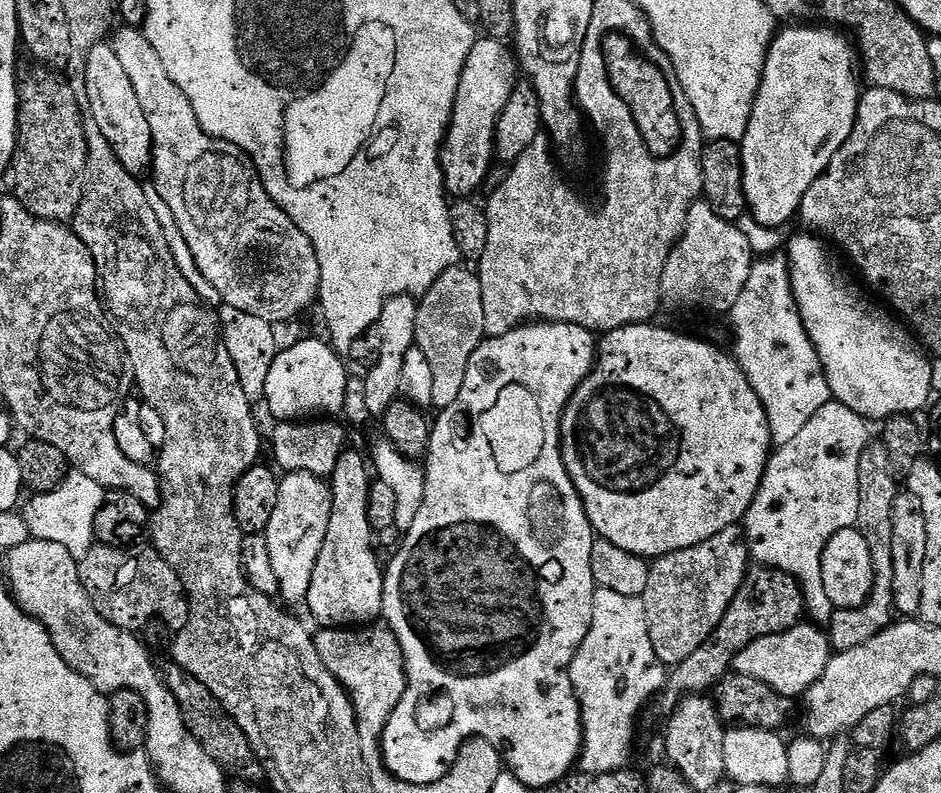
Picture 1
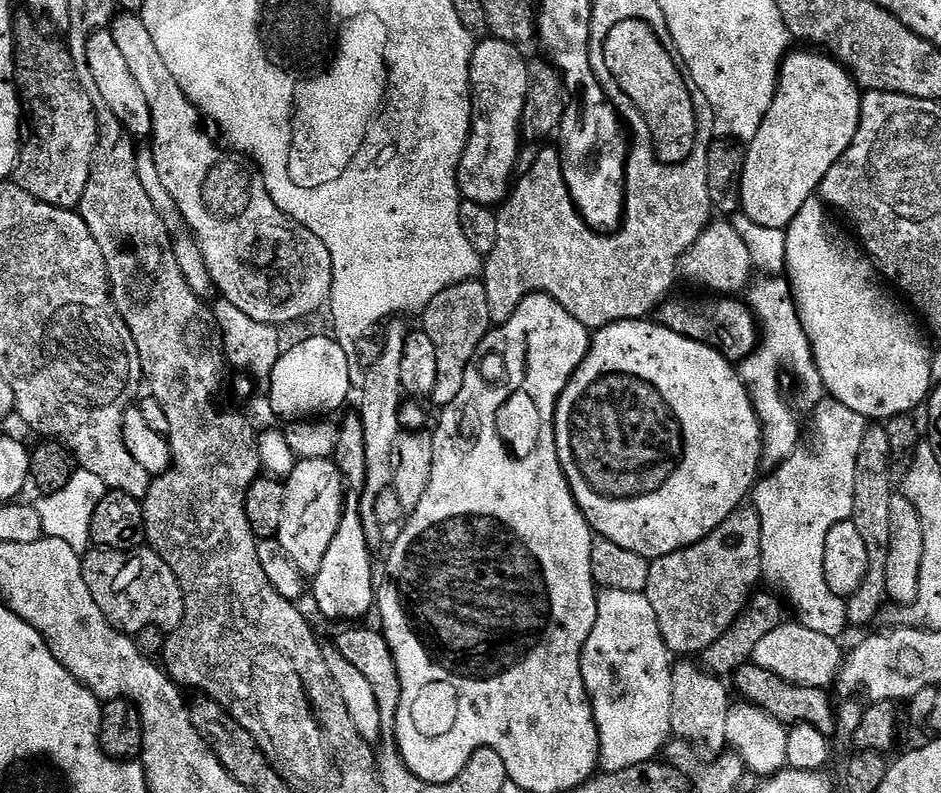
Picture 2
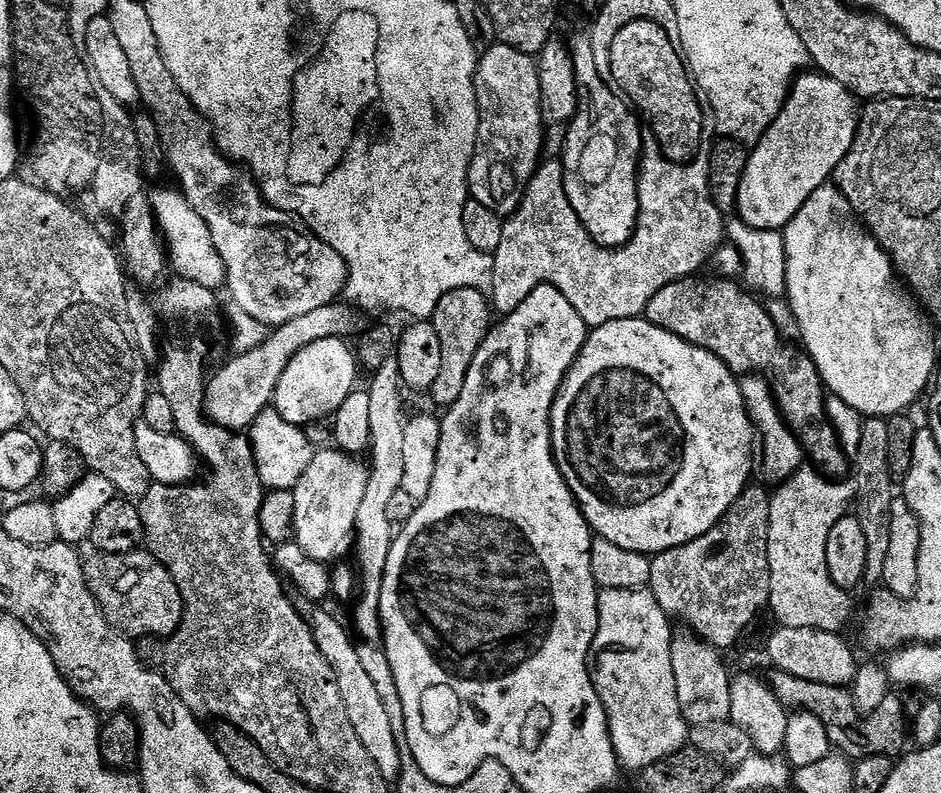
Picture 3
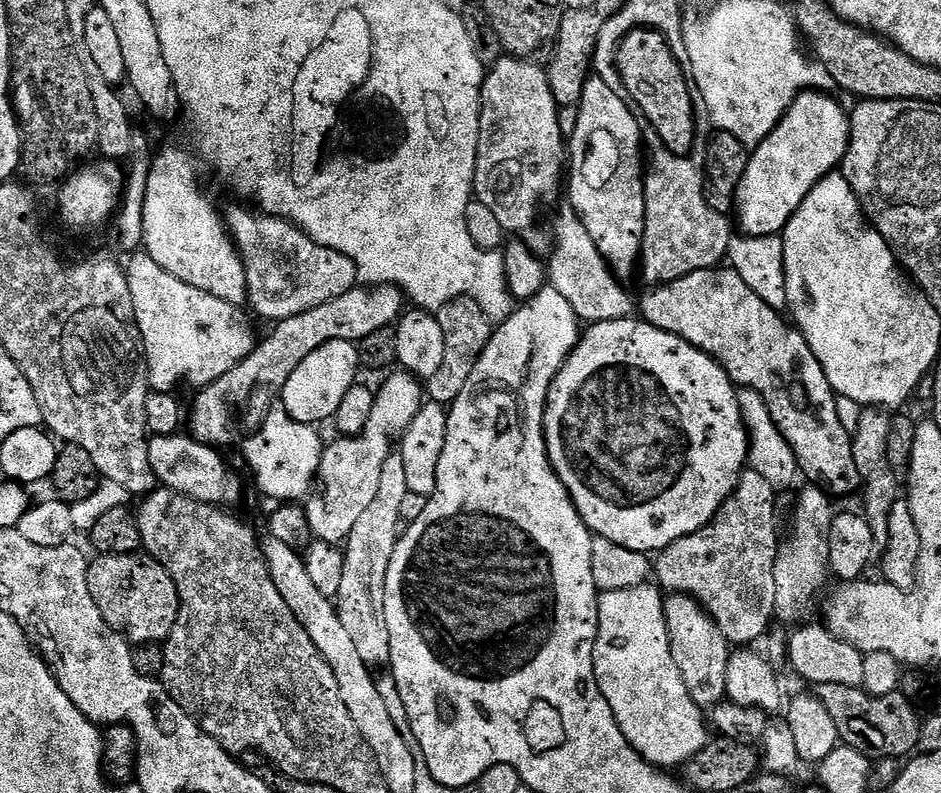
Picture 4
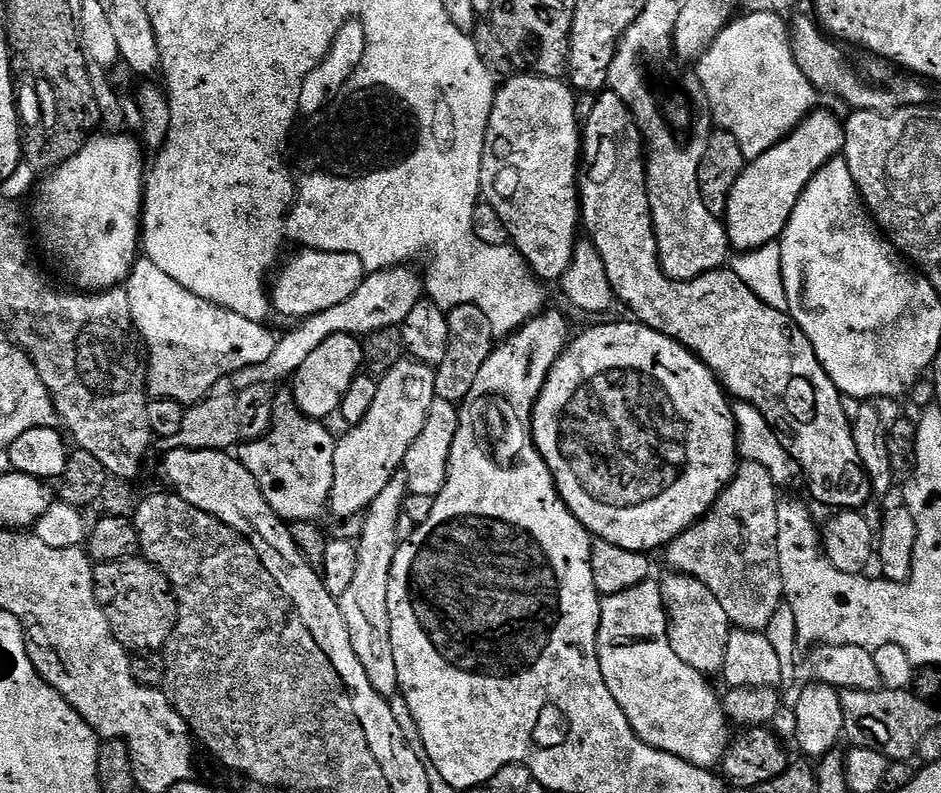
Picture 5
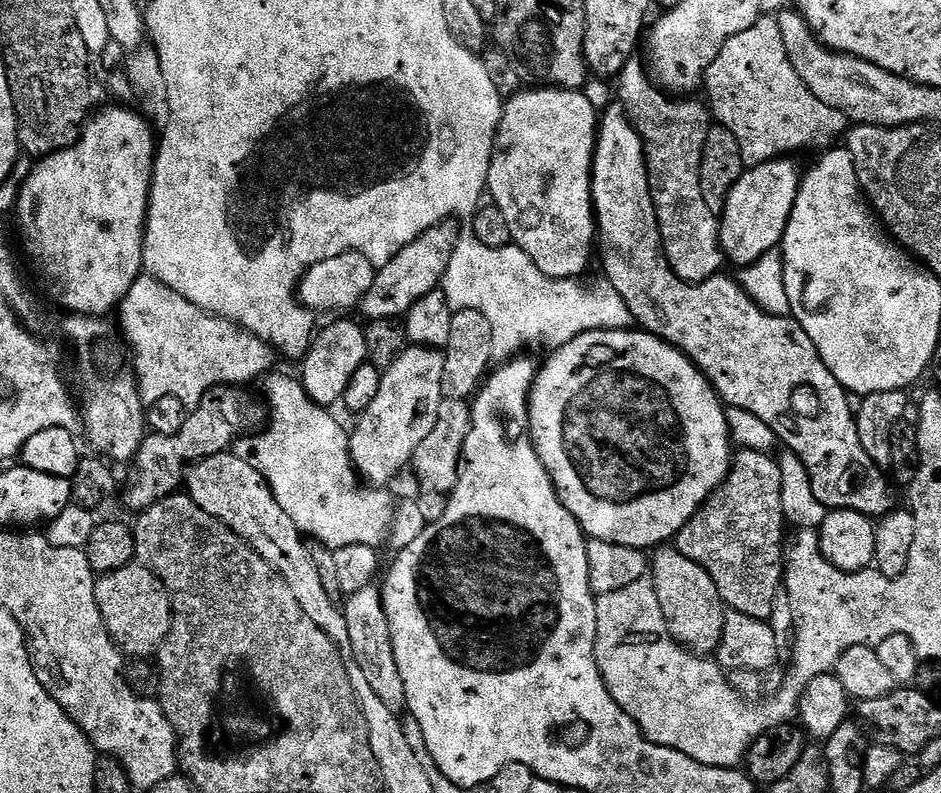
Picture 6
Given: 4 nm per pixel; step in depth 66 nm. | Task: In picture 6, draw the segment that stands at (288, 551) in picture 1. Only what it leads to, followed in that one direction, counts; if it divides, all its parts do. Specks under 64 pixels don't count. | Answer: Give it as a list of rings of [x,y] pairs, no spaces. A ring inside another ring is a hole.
[[[409,346],[404,353],[383,373],[381,378],[381,388],[374,397],[374,402],[370,403],[368,409],[359,413],[356,429],[351,429],[348,442],[348,453],[352,456],[353,469],[369,485],[388,486],[388,483],[407,469],[412,463],[414,450],[418,450],[418,445],[434,430],[434,422],[438,422],[438,410],[444,401],[442,394],[442,370],[444,369],[444,353],[434,348],[421,348],[419,346]]]

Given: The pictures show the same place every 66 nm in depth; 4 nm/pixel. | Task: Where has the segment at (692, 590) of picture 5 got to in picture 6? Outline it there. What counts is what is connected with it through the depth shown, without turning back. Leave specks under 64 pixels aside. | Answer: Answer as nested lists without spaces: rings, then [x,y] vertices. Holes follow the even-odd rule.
[[[661,546],[651,557],[650,579],[658,594],[658,606],[662,606],[667,635],[697,654],[715,653],[724,633],[726,605],[708,571],[675,546]]]

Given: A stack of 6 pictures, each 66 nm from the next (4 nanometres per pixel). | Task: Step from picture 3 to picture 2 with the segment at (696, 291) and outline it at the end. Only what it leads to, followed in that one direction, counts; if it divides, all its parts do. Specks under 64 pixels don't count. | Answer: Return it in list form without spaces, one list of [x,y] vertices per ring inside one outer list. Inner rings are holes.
[[[668,298],[658,309],[659,323],[691,340],[716,348],[726,359],[743,360],[755,351],[758,343],[758,325],[751,308],[740,298],[704,298],[708,300],[672,300]]]

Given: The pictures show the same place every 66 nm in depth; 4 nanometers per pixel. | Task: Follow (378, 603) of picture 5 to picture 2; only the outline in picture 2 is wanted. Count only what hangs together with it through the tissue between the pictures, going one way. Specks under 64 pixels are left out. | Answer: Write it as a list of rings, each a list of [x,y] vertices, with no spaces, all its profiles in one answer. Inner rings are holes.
[[[392,324],[388,328],[388,336],[383,337],[384,349],[382,358],[374,362],[363,373],[364,389],[360,392],[358,413],[365,431],[366,442],[366,482],[361,498],[361,518],[364,521],[368,542],[376,546],[380,540],[382,527],[375,518],[375,503],[384,490],[392,486],[392,466],[396,454],[396,442],[402,435],[400,427],[400,406],[406,393],[402,386],[402,346],[406,342],[409,325]]]

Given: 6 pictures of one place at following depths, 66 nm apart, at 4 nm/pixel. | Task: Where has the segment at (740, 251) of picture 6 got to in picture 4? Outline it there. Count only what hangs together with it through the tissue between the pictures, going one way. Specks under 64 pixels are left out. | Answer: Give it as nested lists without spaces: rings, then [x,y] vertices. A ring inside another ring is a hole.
[[[809,90],[797,96],[788,113],[774,126],[774,130],[749,155],[746,174],[736,191],[734,220],[739,231],[745,236],[774,236],[783,233],[790,218],[802,206],[806,194],[823,176],[841,167],[850,139],[850,116],[835,100],[835,95]]]

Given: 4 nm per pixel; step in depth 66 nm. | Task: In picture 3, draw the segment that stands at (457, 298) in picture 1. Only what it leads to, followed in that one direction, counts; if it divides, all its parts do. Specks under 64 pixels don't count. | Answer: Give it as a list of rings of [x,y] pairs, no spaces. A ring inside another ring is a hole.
[[[459,288],[450,290],[450,294],[446,294],[442,302],[438,302],[438,306],[432,311],[430,323],[434,330],[438,330],[442,346],[442,367],[430,390],[430,397],[436,404],[451,406],[458,402],[458,394],[462,394],[462,386],[466,386],[466,374],[470,374],[474,354],[478,354],[488,329],[494,323],[494,312],[490,307],[489,297],[481,289]]]

